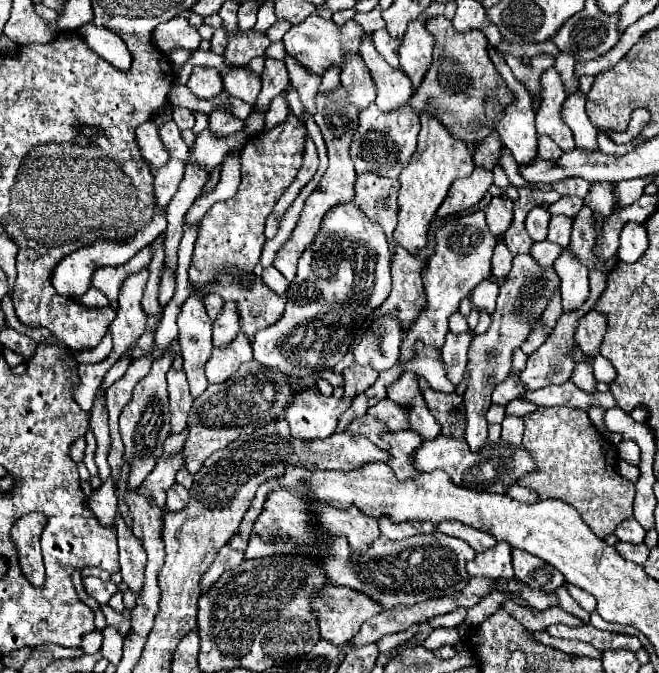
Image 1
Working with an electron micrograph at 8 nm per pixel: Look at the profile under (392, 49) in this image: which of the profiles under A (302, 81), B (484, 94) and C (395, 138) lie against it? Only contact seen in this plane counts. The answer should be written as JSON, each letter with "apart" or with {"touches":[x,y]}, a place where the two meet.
{"A":"apart","B":"apart","C":"apart"}

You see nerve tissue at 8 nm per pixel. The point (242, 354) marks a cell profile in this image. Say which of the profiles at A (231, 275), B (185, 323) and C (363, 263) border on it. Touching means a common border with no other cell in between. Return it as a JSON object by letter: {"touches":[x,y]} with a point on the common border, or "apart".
{"A":{"touches":[246,336]},"B":{"touches":[204,367]},"C":{"touches":[252,351]}}

